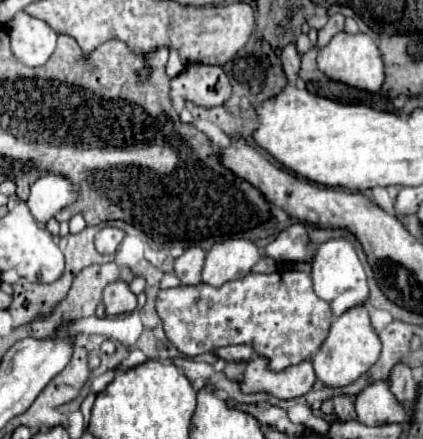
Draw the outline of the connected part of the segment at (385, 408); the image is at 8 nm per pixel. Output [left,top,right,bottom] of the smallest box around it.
[355,381,407,423]

